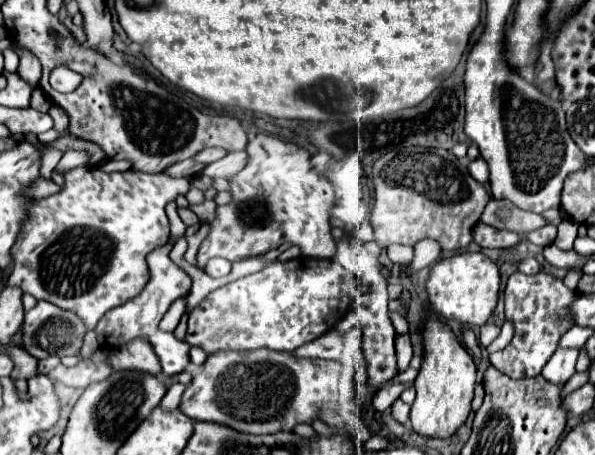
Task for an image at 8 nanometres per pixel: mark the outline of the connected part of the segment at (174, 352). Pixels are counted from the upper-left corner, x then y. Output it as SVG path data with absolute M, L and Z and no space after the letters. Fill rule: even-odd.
M166 243L158 249L154 249L150 255L148 255L148 269L150 269L150 281L146 283L144 291L138 293L134 299L126 301L124 305L116 307L116 309L110 309L108 313L104 313L104 317L100 319L100 323L96 325L96 339L100 343L100 347L112 347L112 345L126 345L134 339L146 339L152 343L158 359L160 359L160 365L164 369L164 375L176 375L180 371L186 369L186 365L190 363L190 357L188 357L188 351L190 351L190 345L186 341L178 341L174 335L174 343L176 347L168 347L168 343L164 343L164 333L158 325L164 317L164 313L170 309L170 305L188 295L190 293L190 277L178 269L172 259L170 259L170 251L172 251L172 243ZM162 331L162 333L160 333Z

